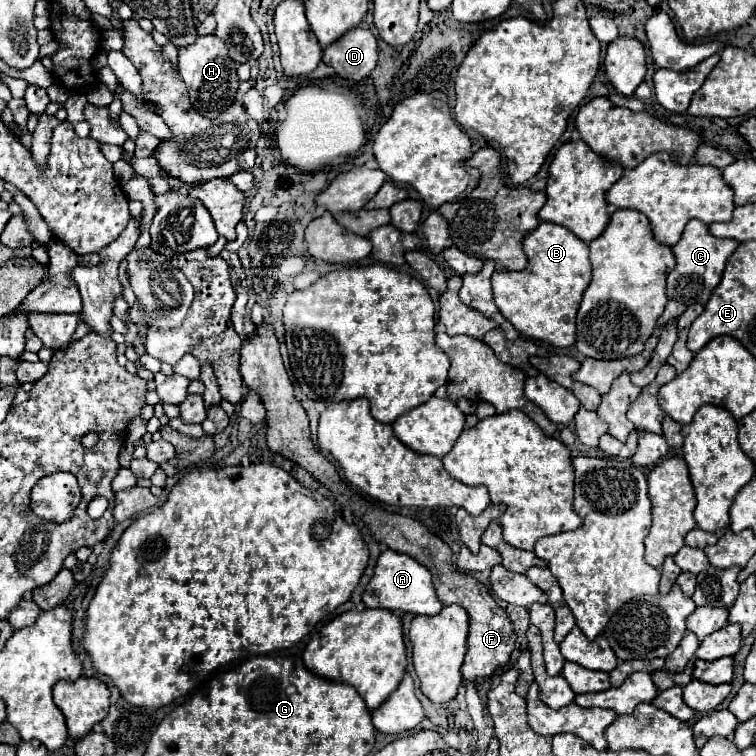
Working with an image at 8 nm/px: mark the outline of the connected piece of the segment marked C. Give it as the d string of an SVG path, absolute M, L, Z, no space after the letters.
M696 219L688 221L680 241L676 245L672 245L672 251L676 257L676 267L666 277L668 299L680 301L684 305L694 305L694 303L704 305L708 301L712 289L720 283L726 261L734 253L736 247L738 247L736 239L718 239L708 231L708 225L704 225Z

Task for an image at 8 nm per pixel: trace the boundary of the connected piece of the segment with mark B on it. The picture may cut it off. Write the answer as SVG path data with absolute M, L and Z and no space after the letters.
M540 223L522 241L528 265L524 271L494 271L492 291L498 311L526 339L570 347L576 339L576 313L582 293L590 283L588 243L556 223Z

